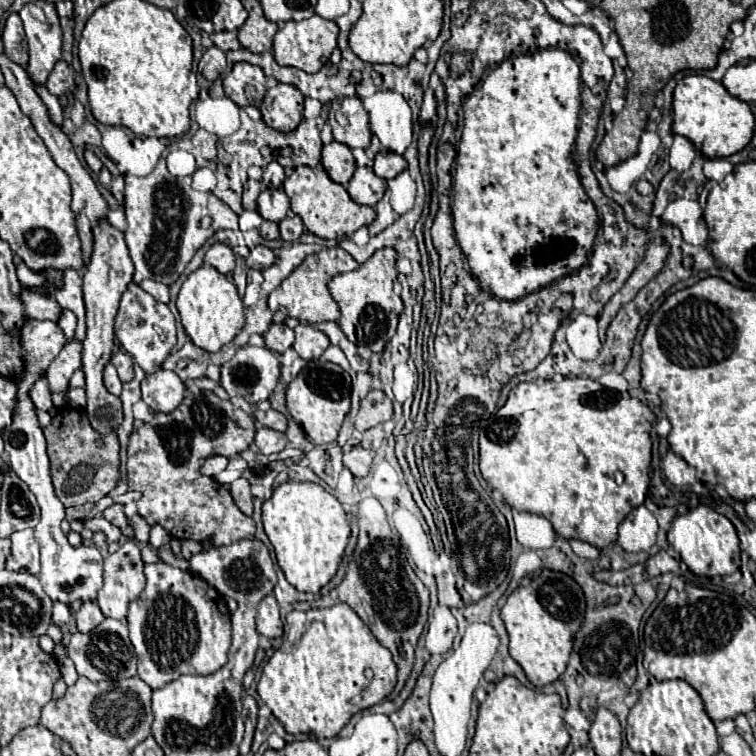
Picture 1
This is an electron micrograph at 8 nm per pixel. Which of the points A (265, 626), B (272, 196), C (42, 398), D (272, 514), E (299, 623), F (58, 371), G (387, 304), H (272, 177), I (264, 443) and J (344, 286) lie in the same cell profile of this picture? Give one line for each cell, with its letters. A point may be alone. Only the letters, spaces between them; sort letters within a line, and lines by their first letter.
A
B
C
D
E
F
G J
H
I

